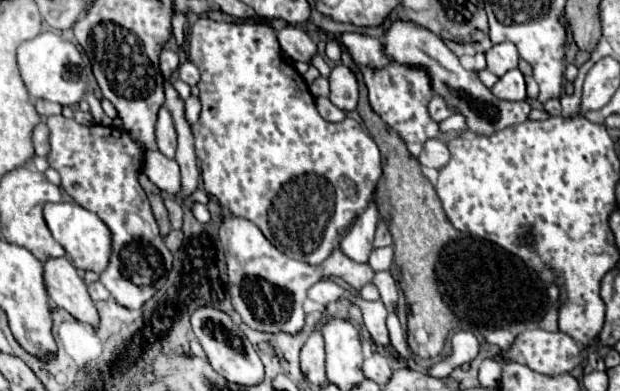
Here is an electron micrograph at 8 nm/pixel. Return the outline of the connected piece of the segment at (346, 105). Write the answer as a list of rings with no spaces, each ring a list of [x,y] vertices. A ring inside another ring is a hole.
[[[337,65],[331,75],[329,75],[329,85],[331,85],[331,103],[343,111],[353,111],[357,107],[359,99],[359,85],[355,73],[345,67]]]

